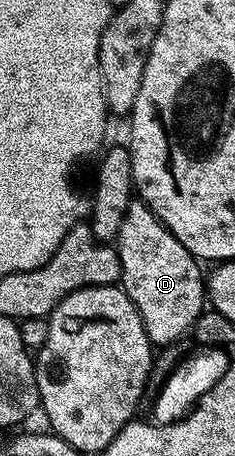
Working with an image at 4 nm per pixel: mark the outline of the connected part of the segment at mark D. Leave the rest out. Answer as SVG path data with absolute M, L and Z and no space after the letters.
M134 198L127 206L115 247L120 255L121 287L139 310L149 340L159 348L180 341L183 338L181 336L192 329L193 324L205 310L207 300L205 276L203 272L202 274L197 272L199 267L197 258L165 228L161 220L140 198Z

